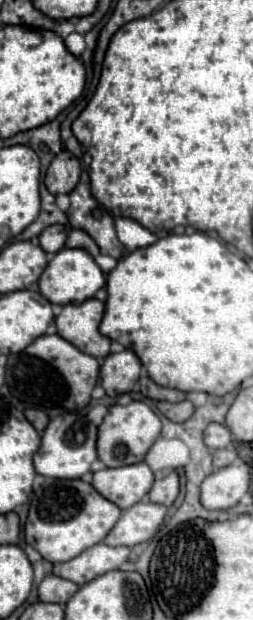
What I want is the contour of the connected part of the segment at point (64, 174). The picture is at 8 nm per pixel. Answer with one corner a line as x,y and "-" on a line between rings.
70,151
58,153
46,173
46,187
52,195
70,193
80,179
80,163

